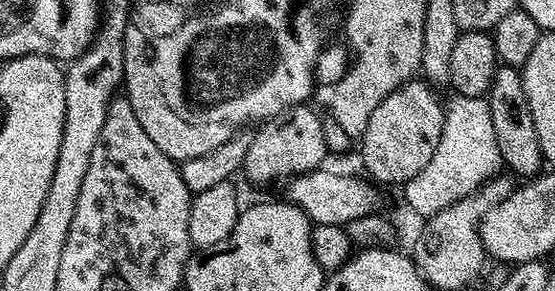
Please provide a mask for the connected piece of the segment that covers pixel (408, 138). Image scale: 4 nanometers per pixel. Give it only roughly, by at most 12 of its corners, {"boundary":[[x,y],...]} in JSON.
{"boundary":[[410,80],[359,139],[364,173],[400,187],[439,148],[446,107]]}

